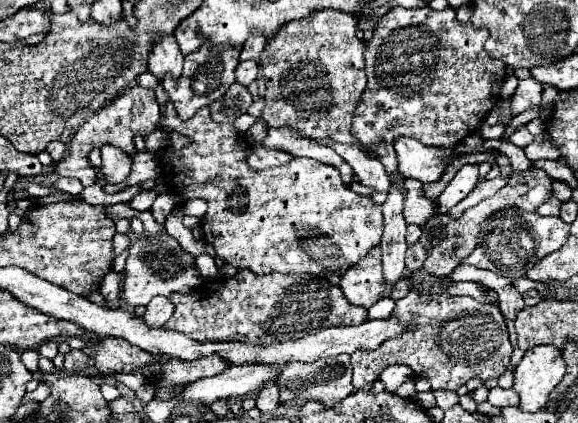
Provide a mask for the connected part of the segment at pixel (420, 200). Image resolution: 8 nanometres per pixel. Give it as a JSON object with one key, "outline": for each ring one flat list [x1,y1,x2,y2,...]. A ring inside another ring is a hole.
{"outline":[[405,179,405,205,403,205,403,217,407,223,423,227,429,219,437,215,437,201,427,199,423,193,423,187,415,179]]}

